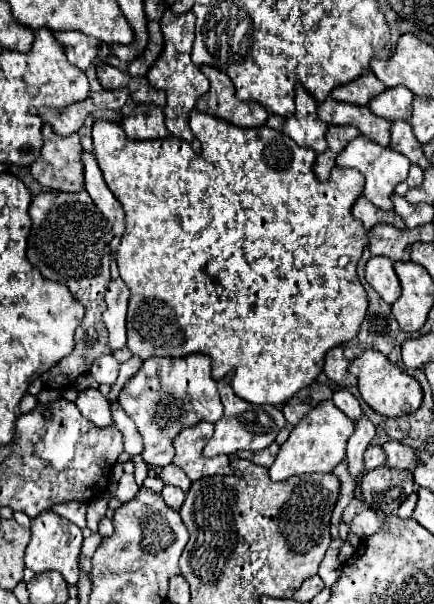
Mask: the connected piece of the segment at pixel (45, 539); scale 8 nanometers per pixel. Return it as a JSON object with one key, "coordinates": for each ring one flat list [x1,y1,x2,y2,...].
{"coordinates":[[43,511,31,519,31,541,25,549,25,567,33,573,59,571,69,585,77,585,79,579,79,551,81,551,81,529,53,511]]}

